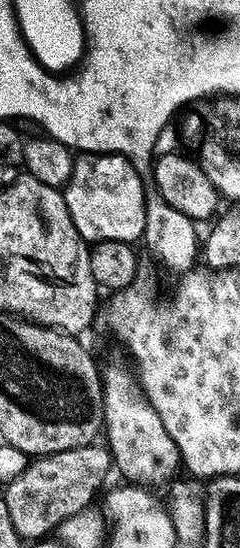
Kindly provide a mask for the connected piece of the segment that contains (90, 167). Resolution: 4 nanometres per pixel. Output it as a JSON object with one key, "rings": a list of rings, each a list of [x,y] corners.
{"rings":[[[86,152],[77,155],[72,162],[72,173],[63,189],[64,201],[74,218],[74,226],[82,239],[89,242],[113,240],[132,244],[139,241],[146,226],[146,206],[142,181],[138,178],[138,167],[129,157],[110,152]]]}

